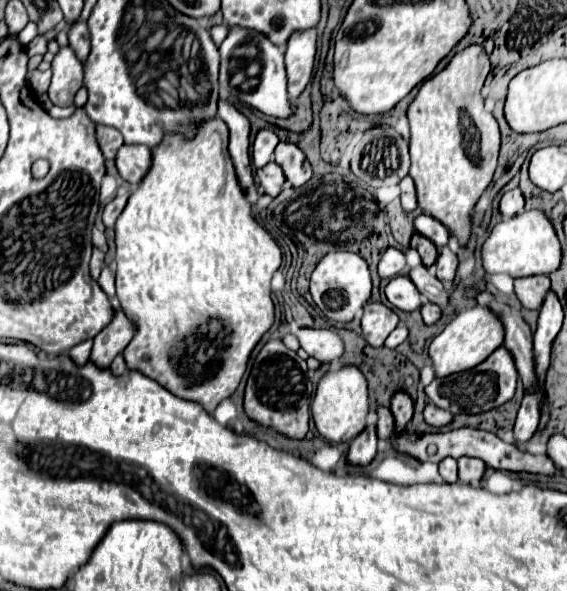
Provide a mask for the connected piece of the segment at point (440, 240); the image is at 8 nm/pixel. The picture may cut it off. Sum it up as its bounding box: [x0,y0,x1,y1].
[415,214,451,248]

